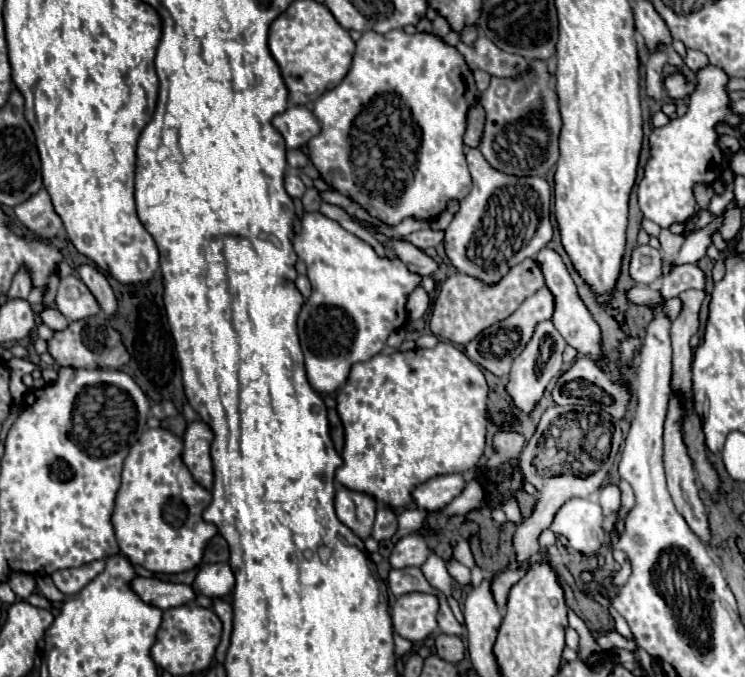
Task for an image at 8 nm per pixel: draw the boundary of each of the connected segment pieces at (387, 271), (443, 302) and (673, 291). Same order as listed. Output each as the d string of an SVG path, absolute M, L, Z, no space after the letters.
M318 211L304 213L302 229L294 237L294 251L306 263L308 279L312 283L312 295L302 305L302 311L298 315L298 335L302 353L306 357L306 375L316 393L334 393L346 383L354 363L370 361L384 349L388 335L404 327L408 319L408 295L420 287L422 277L418 273L412 273L398 257L380 257L366 241L354 233L348 233L336 221Z
M524 259L522 263L514 265L498 283L492 285L482 283L482 279L474 279L472 275L456 273L440 285L432 319L430 319L430 329L440 339L448 339L456 345L466 345L482 329L512 315L520 307L520 303L528 295L536 293L540 287L544 287L544 275L534 259Z
M666 265L664 267L664 275L662 275L662 289L660 293L664 297L678 297L682 291L690 289L690 287L706 287L706 275L698 265L680 265L680 267L672 267Z

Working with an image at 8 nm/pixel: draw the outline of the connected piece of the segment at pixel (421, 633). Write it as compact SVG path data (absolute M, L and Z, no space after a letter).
M408 593L396 599L392 605L390 617L394 633L400 637L418 643L424 641L436 629L438 599L424 593Z

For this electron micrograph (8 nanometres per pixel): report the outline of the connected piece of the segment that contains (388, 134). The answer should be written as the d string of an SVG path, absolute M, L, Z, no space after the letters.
M394 29L388 31L384 35L374 33L374 31L366 31L358 41L356 41L356 53L350 65L348 75L342 79L340 85L336 85L334 89L330 89L328 93L324 93L322 97L316 99L314 103L314 115L320 121L322 131L310 139L308 149L310 149L310 161L320 169L322 177L340 193L350 195L360 207L364 207L372 217L388 223L388 225L398 225L404 217L418 217L418 219L434 219L436 215L440 215L448 201L452 199L464 199L472 187L472 179L470 179L470 171L464 159L464 131L466 131L466 115L468 115L468 107L470 107L470 99L476 99L478 91L474 91L474 83L472 83L472 71L468 69L464 57L458 53L456 47L448 45L446 41L442 41L440 37L432 35L432 33L414 33L408 35L402 29Z

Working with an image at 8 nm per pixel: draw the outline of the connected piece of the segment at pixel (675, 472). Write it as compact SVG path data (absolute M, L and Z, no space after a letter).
M670 399L670 407L668 407L668 415L666 415L666 425L664 425L664 469L666 469L666 481L668 481L668 491L672 495L672 501L678 509L678 513L686 519L688 527L698 535L698 539L706 545L712 547L712 529L710 529L710 521L708 521L708 513L704 507L704 501L698 495L698 485L696 485L696 473L694 473L694 465L686 453L686 445L682 441L682 433L680 433L680 419L684 417L684 407L680 405L678 399Z

